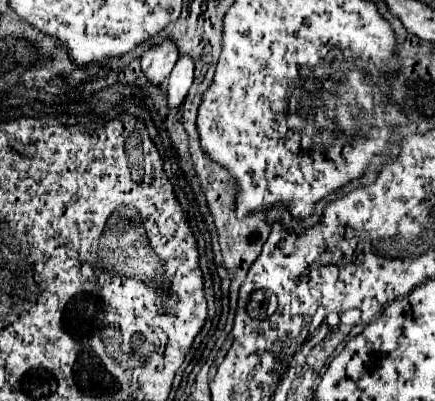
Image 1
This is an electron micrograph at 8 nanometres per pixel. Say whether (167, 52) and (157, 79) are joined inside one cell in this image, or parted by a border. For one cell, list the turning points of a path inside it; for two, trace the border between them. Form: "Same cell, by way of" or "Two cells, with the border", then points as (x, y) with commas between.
Same cell, by way of (157, 65)

